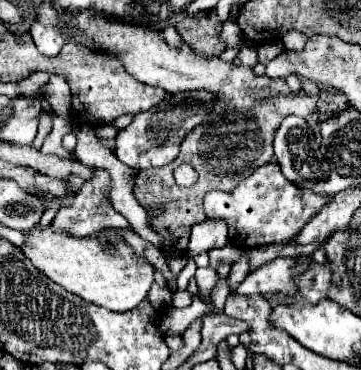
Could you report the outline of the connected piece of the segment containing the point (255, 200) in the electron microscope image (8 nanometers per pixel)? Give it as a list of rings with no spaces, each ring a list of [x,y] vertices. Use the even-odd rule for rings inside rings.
[[[268,163],[242,179],[232,193],[210,191],[204,197],[204,211],[208,219],[220,219],[228,225],[230,243],[252,249],[256,245],[288,241],[304,225],[304,221],[308,221],[308,217],[328,201],[330,197],[320,197],[312,191],[298,189],[280,173],[276,163]]]

